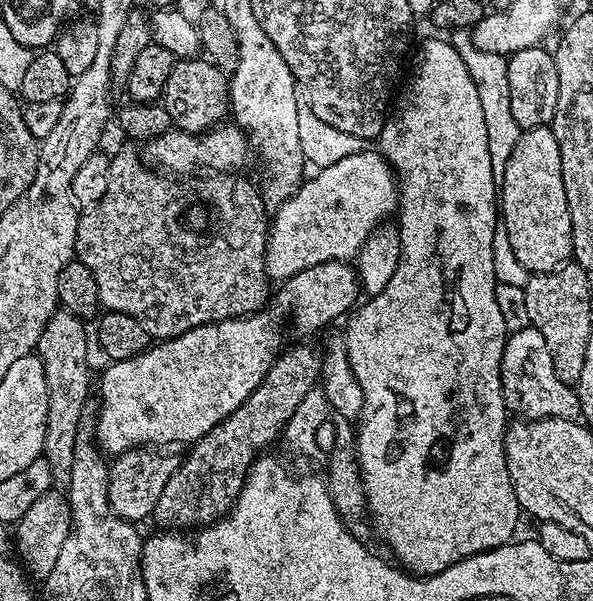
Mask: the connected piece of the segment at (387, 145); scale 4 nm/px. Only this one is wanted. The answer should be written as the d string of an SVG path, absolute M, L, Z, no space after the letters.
M429 36L424 40L429 46L422 41L416 47L417 67L409 78L409 87L402 98L400 95L396 99L395 109L386 117L385 127L379 139L379 153L393 167L393 173L399 176L399 268L395 268L395 276L391 276L391 281L388 282L387 288L383 288L383 292L365 300L369 302L362 301L348 315L349 323L343 331L345 351L359 380L359 386L363 388L365 401L359 425L356 427L356 440L357 460L362 483L365 485L371 526L375 534L393 549L392 557L410 574L418 576L438 574L443 572L443 568L451 568L451 564L459 564L459 560L467 560L471 556L514 541L516 534L513 533L517 530L517 521L523 518L523 511L517 502L505 459L507 403L505 393L501 391L501 357L507 329L505 330L505 314L501 311L500 300L497 299L499 283L495 276L493 259L495 228L499 225L499 178L491 172L491 152L487 152L487 124L483 120L483 107L479 104L475 80L471 80L471 72L467 72L467 64L461 66L463 56L459 56L459 52L453 54L455 47L449 50L452 41L441 46L444 37Z

